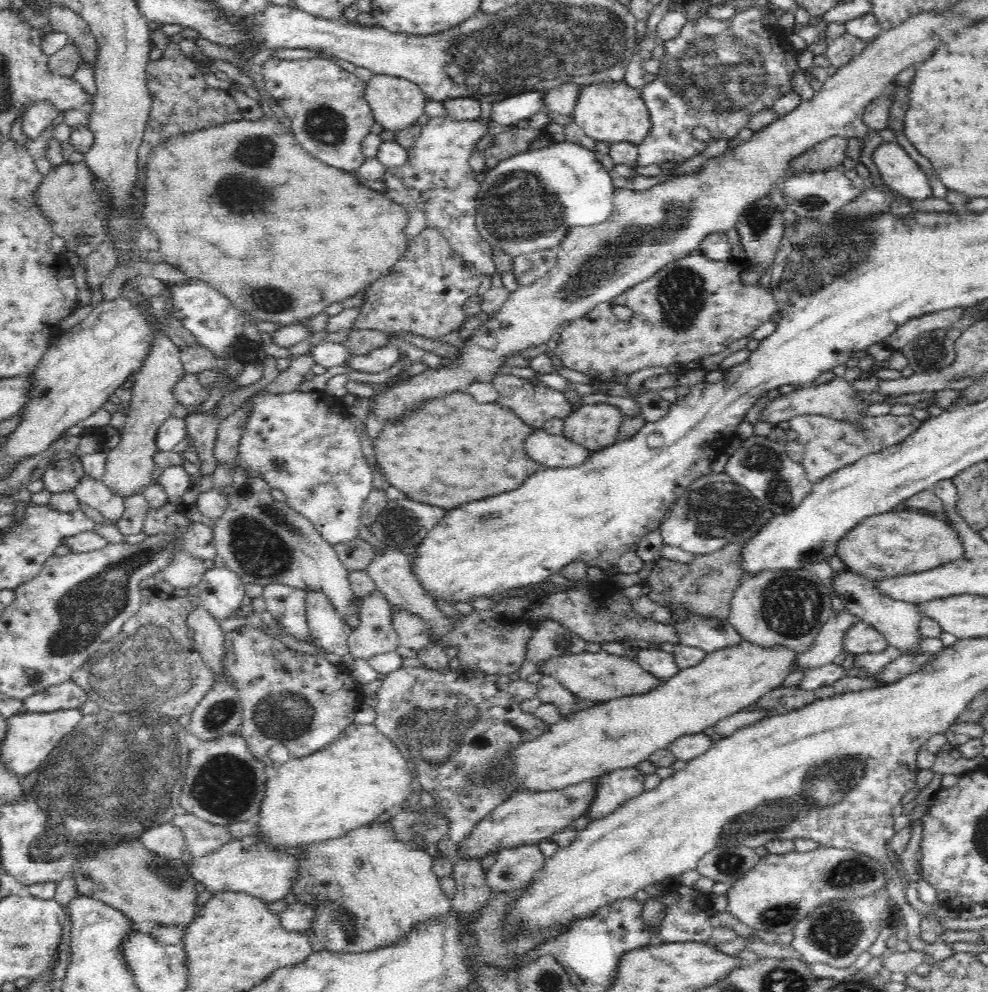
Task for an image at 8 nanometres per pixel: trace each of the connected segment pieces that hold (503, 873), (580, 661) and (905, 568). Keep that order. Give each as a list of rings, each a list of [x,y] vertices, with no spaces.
[[[537,844],[500,849],[496,862],[485,871],[491,893],[510,893],[526,888],[543,867],[545,859]]]
[[[582,652],[582,654],[570,654],[548,658],[538,664],[539,674],[543,676],[554,676],[558,683],[568,688],[579,699],[593,700],[597,703],[638,694],[646,694],[654,688],[658,688],[664,681],[654,678],[653,675],[644,671],[637,660],[630,660],[623,656],[616,656],[608,652]]]
[[[892,510],[862,519],[836,546],[836,555],[848,570],[872,581],[926,572],[957,561],[963,554],[963,540],[946,520],[907,510]]]

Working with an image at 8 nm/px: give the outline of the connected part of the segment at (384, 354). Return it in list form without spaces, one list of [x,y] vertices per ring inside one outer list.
[[[388,344],[362,356],[350,356],[347,360],[347,372],[353,370],[371,372],[372,374],[384,372],[400,360],[400,351],[396,345]]]

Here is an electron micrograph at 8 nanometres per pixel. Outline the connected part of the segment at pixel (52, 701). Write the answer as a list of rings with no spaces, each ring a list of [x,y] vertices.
[[[68,680],[26,697],[21,702],[20,710],[26,713],[36,713],[78,709],[86,700],[89,698],[82,688],[78,687],[74,681]]]

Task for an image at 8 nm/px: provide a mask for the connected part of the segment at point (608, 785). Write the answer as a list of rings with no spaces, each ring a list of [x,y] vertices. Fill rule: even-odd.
[[[638,767],[619,768],[598,777],[594,800],[585,813],[590,820],[608,816],[623,802],[644,792],[645,774]]]

